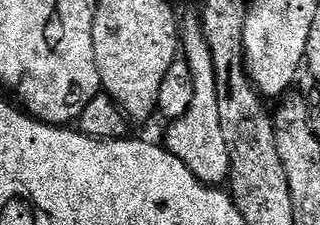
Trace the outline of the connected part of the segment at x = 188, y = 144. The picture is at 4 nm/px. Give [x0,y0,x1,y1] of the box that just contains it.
[164,17,229,187]

